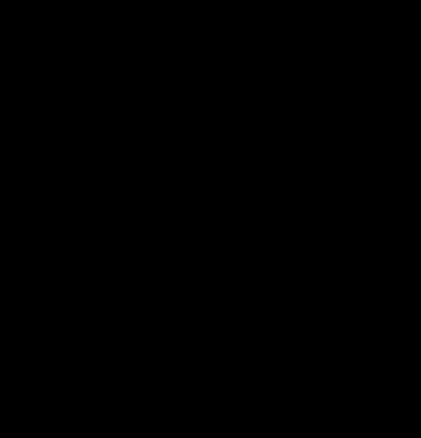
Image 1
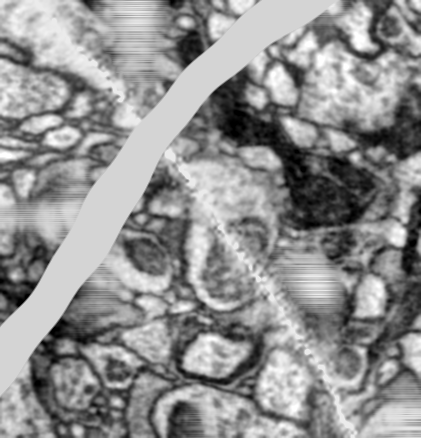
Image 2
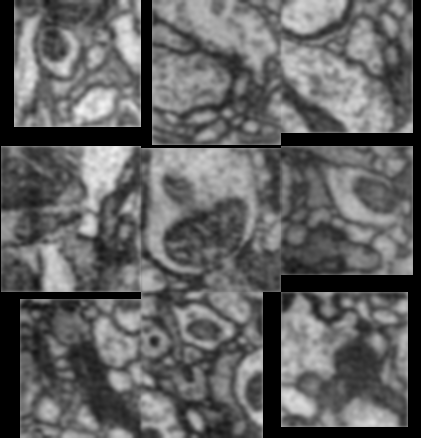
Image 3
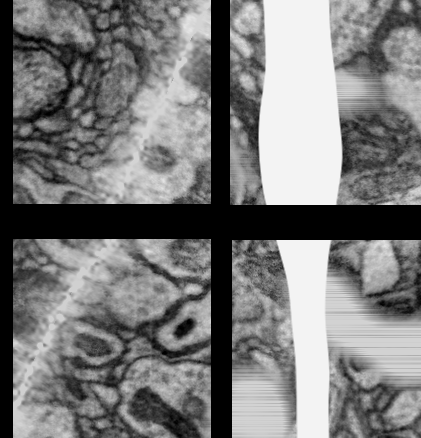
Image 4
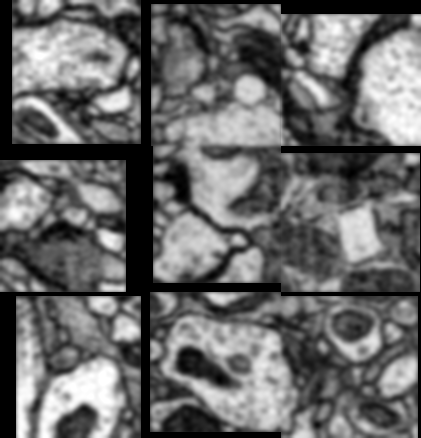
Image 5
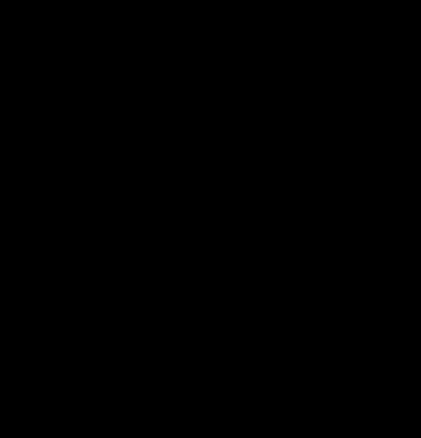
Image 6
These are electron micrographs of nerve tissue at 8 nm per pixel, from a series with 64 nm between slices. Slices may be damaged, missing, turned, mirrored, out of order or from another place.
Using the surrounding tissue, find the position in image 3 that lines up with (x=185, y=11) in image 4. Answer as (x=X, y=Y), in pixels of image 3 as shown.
(x=99, y=321)

